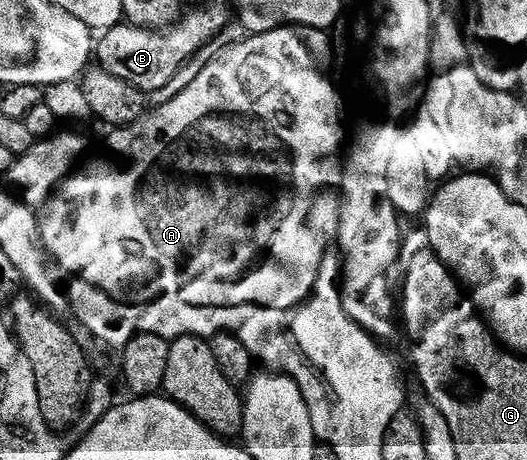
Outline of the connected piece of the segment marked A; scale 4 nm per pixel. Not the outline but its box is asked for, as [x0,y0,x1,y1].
[38,27,342,311]

